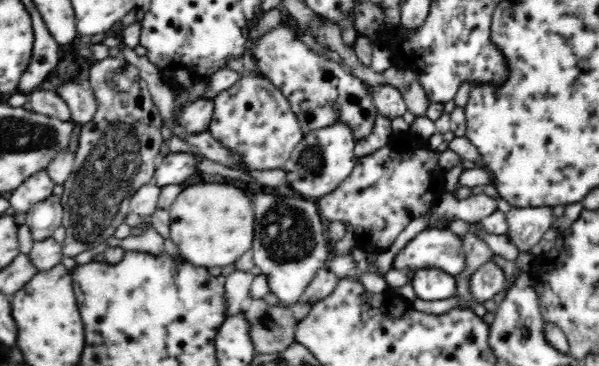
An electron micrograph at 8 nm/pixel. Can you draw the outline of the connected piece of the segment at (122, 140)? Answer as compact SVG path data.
M109 56L103 60L94 61L89 70L88 83L98 107L93 120L81 125L73 170L64 184L64 194L60 197L64 210L62 225L66 228L66 236L61 243L61 254L69 258L75 258L78 254L91 250L113 237L117 227L124 223L125 218L130 214L131 197L141 186L152 183L157 162L160 160L159 148L163 143L161 137L163 119L151 99L147 82L139 76L139 70L128 64L123 56L117 58Z

